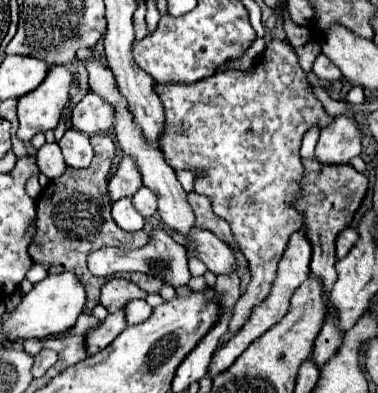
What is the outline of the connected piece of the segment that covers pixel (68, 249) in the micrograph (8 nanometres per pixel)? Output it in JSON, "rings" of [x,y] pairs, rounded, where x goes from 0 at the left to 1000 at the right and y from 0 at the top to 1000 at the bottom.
{"rings":[[[243,346],[249,372],[249,407],[243,422],[228,433],[196,433],[180,427],[159,453],[138,458],[111,494],[101,499],[95,519],[95,601],[79,621],[79,656],[95,672],[111,672],[127,697],[159,697],[164,687],[196,692],[217,723],[233,738],[228,779],[254,779],[265,758],[265,733],[286,718],[286,707],[222,707],[243,702],[228,682],[228,651],[243,636],[275,631],[275,626],[307,626],[307,631],[370,631],[392,616],[386,590],[328,590],[312,575],[302,575],[302,560],[291,550],[291,504],[280,489],[286,438],[302,402],[302,361],[286,346]]]}

